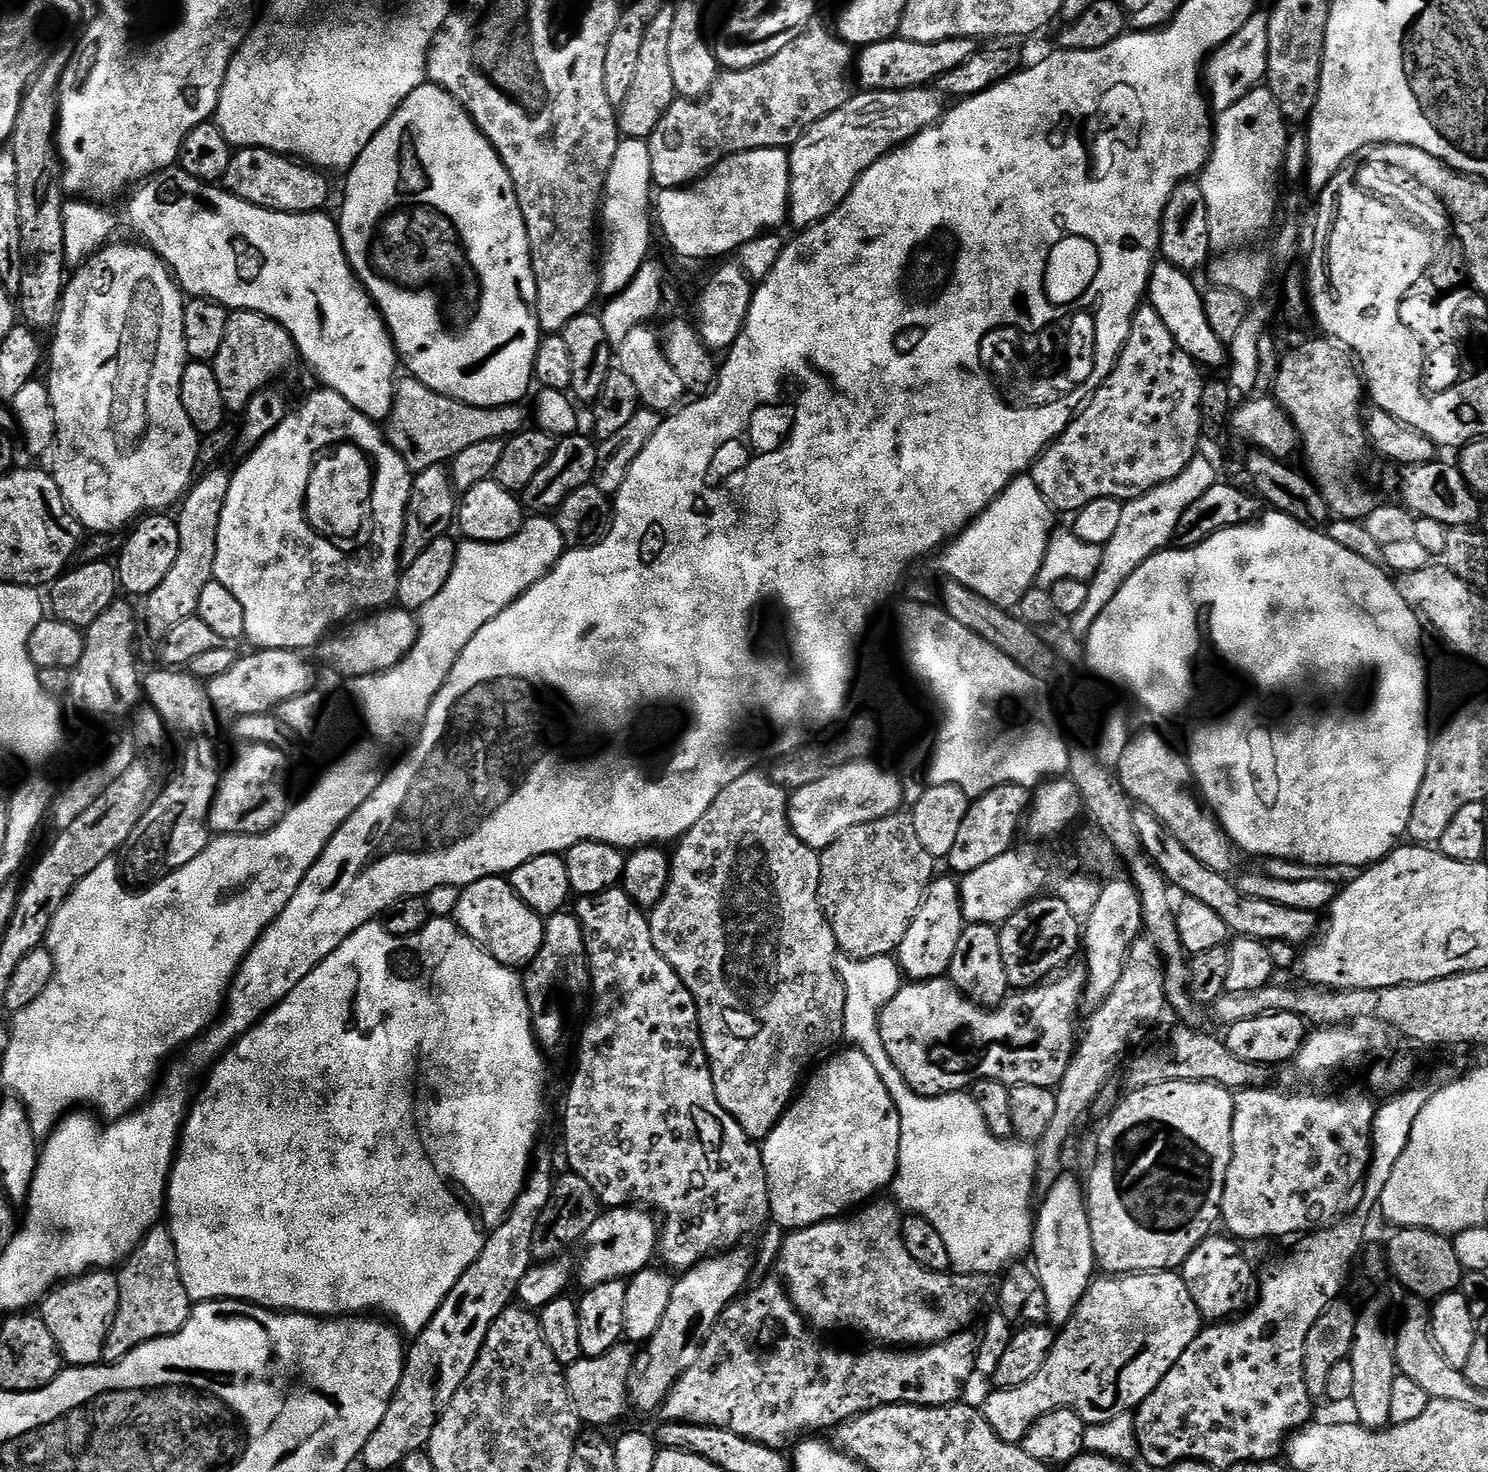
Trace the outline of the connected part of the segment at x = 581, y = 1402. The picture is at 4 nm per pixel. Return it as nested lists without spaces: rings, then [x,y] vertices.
[[[621,1342],[606,1354],[581,1358],[578,1362],[567,1365],[568,1393],[574,1410],[585,1425],[612,1424],[615,1420],[622,1419],[624,1411],[630,1408],[628,1379],[632,1377],[634,1361],[627,1346],[629,1347],[627,1343]]]

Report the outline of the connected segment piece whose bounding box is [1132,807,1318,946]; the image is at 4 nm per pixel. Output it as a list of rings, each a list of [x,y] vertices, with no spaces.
[[[1137,807],[1133,811],[1134,830],[1138,830],[1138,842],[1143,855],[1155,864],[1165,880],[1173,889],[1180,891],[1181,897],[1198,898],[1205,906],[1210,906],[1226,922],[1229,933],[1249,940],[1285,940],[1295,946],[1304,946],[1317,935],[1317,913],[1306,910],[1294,910],[1294,906],[1278,906],[1278,902],[1266,902],[1263,898],[1250,898],[1236,888],[1235,883],[1225,873],[1210,870],[1210,866],[1202,866],[1174,834],[1170,834],[1167,826],[1150,810]]]

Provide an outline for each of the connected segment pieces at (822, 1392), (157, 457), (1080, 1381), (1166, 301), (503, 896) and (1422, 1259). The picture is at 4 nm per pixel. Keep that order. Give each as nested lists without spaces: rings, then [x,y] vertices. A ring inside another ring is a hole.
[[[779,1279],[768,1280],[750,1292],[728,1305],[701,1348],[698,1362],[680,1376],[672,1393],[664,1399],[665,1421],[712,1424],[715,1428],[728,1428],[747,1440],[784,1450],[788,1443],[791,1445],[809,1434],[824,1434],[820,1432],[827,1428],[835,1430],[839,1424],[884,1404],[941,1408],[957,1403],[963,1397],[960,1395],[968,1379],[973,1378],[976,1371],[978,1340],[971,1336],[971,1331],[962,1331],[940,1344],[930,1344],[919,1350],[872,1350],[876,1352],[860,1352],[855,1356],[852,1352],[827,1348],[811,1336],[809,1325],[793,1308]]]
[[[135,242],[136,244],[116,243],[105,244],[71,273],[64,289],[60,316],[56,319],[54,329],[56,337],[52,340],[52,361],[49,364],[47,361],[46,364],[46,372],[48,368],[46,383],[56,419],[54,475],[58,482],[58,490],[62,490],[62,498],[73,516],[92,534],[113,534],[112,532],[118,531],[119,528],[126,527],[125,529],[127,529],[133,521],[145,514],[156,514],[161,510],[168,510],[171,504],[179,505],[193,483],[192,471],[195,473],[198,468],[202,439],[200,433],[194,430],[190,418],[186,418],[186,409],[182,406],[182,394],[180,393],[182,374],[186,365],[190,363],[190,357],[186,350],[186,334],[184,333],[185,293],[176,283],[176,278],[165,264],[164,259],[153,252],[151,248],[140,242]]]
[[[1179,1271],[1134,1272],[1131,1276],[1108,1274],[1093,1279],[1070,1322],[1063,1325],[1057,1335],[1056,1345],[1050,1350],[1042,1370],[1038,1370],[1030,1382],[1022,1382],[1022,1386],[996,1388],[985,1398],[982,1411],[986,1422],[990,1422],[994,1434],[998,1434],[1002,1442],[1020,1444],[1038,1418],[1059,1408],[1071,1408],[1084,1419],[1085,1425],[1102,1424],[1119,1415],[1135,1413],[1158,1382],[1170,1374],[1174,1362],[1182,1358],[1186,1346],[1194,1342],[1201,1327],[1200,1311],[1194,1306],[1194,1298],[1190,1298],[1190,1290],[1186,1290],[1186,1282]]]
[[[1162,258],[1157,259],[1148,279],[1147,303],[1154,310],[1158,310],[1158,318],[1166,322],[1166,330],[1174,334],[1174,342],[1178,342],[1178,346],[1182,346],[1182,350],[1186,350],[1186,354],[1190,354],[1190,358],[1195,360],[1197,365],[1205,369],[1223,369],[1229,359],[1229,349],[1220,341],[1218,334],[1214,334],[1210,322],[1206,322],[1204,298],[1201,289],[1196,289],[1192,279],[1189,273],[1183,272],[1178,266]]]
[[[487,876],[460,889],[454,923],[500,964],[523,969],[542,950],[545,917],[540,916],[512,889],[504,876]]]
[[[1402,1228],[1393,1233],[1386,1247],[1386,1264],[1406,1291],[1434,1302],[1461,1287],[1460,1279],[1465,1279],[1466,1273],[1462,1266],[1458,1266],[1458,1257],[1454,1255],[1449,1237],[1425,1228]]]

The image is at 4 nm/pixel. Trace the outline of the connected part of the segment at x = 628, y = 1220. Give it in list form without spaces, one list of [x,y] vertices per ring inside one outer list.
[[[631,1207],[611,1208],[600,1214],[582,1241],[586,1252],[580,1264],[578,1262],[578,1282],[581,1282],[583,1289],[593,1288],[602,1282],[629,1279],[653,1263],[660,1230],[650,1215],[645,1209]]]

